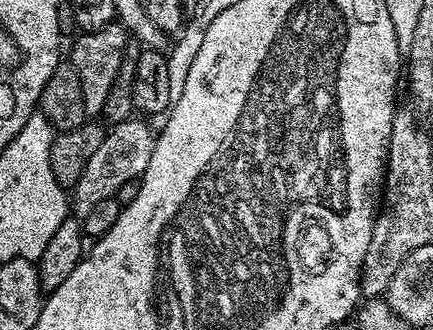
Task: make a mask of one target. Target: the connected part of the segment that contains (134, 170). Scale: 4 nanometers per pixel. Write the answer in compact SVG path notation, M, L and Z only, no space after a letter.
M131 117L122 123L113 124L107 130L100 149L92 153L88 165L84 165L84 173L80 173L80 181L72 188L72 211L75 216L88 214L96 205L96 201L115 198L124 181L141 180L148 169L148 161L152 161L156 138L155 132L150 132L149 125L141 121L146 122L141 118Z

